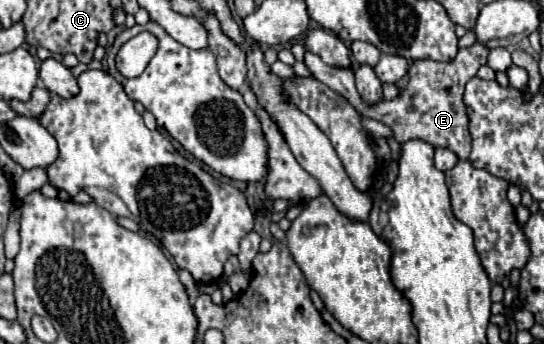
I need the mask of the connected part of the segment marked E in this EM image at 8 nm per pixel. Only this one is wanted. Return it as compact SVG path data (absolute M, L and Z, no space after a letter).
M474 43L468 49L460 49L456 59L450 63L440 61L414 61L408 71L408 85L396 99L380 101L378 105L366 105L356 87L354 87L354 73L350 67L334 67L324 63L318 55L306 51L304 63L312 71L314 79L328 85L336 93L340 93L344 99L350 101L362 115L372 117L384 125L388 125L396 137L398 143L404 143L408 139L422 139L428 141L432 147L448 147L452 149L458 159L468 159L470 155L470 131L468 131L468 109L464 103L464 87L466 83L476 77L478 69L486 65L490 49L482 43Z

